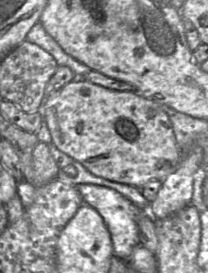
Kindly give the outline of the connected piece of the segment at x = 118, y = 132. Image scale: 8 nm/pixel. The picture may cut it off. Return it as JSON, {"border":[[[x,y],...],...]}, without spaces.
{"border":[[[78,78],[47,97],[40,113],[50,132],[52,144],[95,176],[141,189],[150,180],[163,182],[182,162],[182,151],[162,106],[135,92],[112,90]]]}

